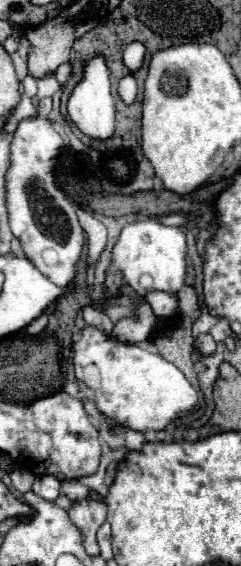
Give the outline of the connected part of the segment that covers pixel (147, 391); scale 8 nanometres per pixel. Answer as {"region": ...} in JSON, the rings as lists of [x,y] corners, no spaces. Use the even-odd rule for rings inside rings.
{"region":[[[92,326],[82,328],[82,336],[72,344],[72,352],[80,394],[94,402],[112,428],[122,426],[136,432],[164,430],[178,414],[198,406],[198,392],[160,354],[152,354],[136,344],[118,342]]]}

